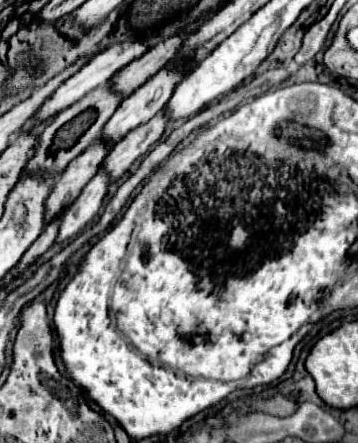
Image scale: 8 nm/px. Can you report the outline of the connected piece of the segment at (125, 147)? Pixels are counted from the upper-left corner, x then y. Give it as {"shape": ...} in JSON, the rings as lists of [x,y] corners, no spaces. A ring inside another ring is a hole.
{"shape":[[[158,113],[142,127],[136,127],[134,131],[130,131],[120,143],[112,147],[112,151],[102,163],[112,175],[112,181],[122,177],[138,157],[148,153],[148,149],[162,137],[166,125],[168,125],[166,119],[162,119],[162,113]]]}

